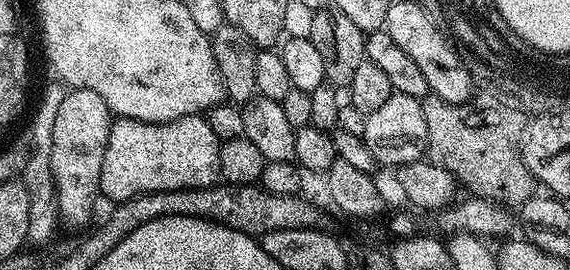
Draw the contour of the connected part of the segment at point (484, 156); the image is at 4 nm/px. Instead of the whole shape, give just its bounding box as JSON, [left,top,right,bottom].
[421,96,535,208]

